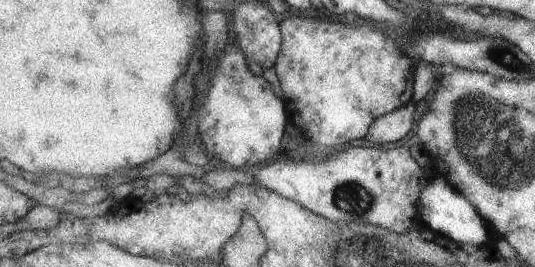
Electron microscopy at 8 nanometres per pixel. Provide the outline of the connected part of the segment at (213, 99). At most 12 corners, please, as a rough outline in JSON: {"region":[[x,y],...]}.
{"region":[[235,42],[200,109],[200,144],[230,168],[280,152],[284,97]]}

